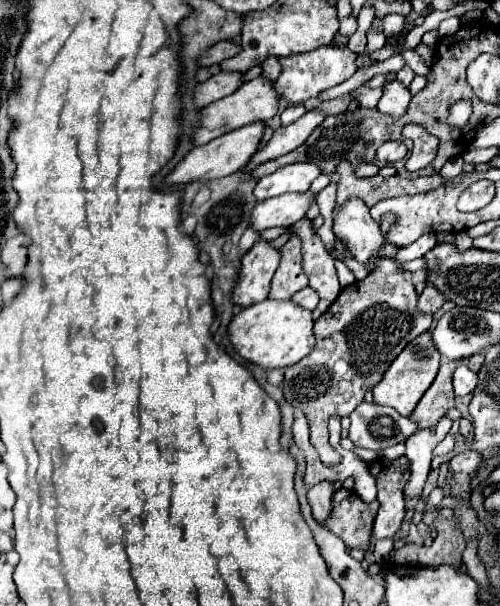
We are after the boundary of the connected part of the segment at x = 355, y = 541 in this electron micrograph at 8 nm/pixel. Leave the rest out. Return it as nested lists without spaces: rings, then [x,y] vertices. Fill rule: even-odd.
[[[340,488],[332,496],[332,512],[324,522],[324,528],[340,536],[348,548],[368,550],[378,508],[376,500],[366,504],[352,490]]]

